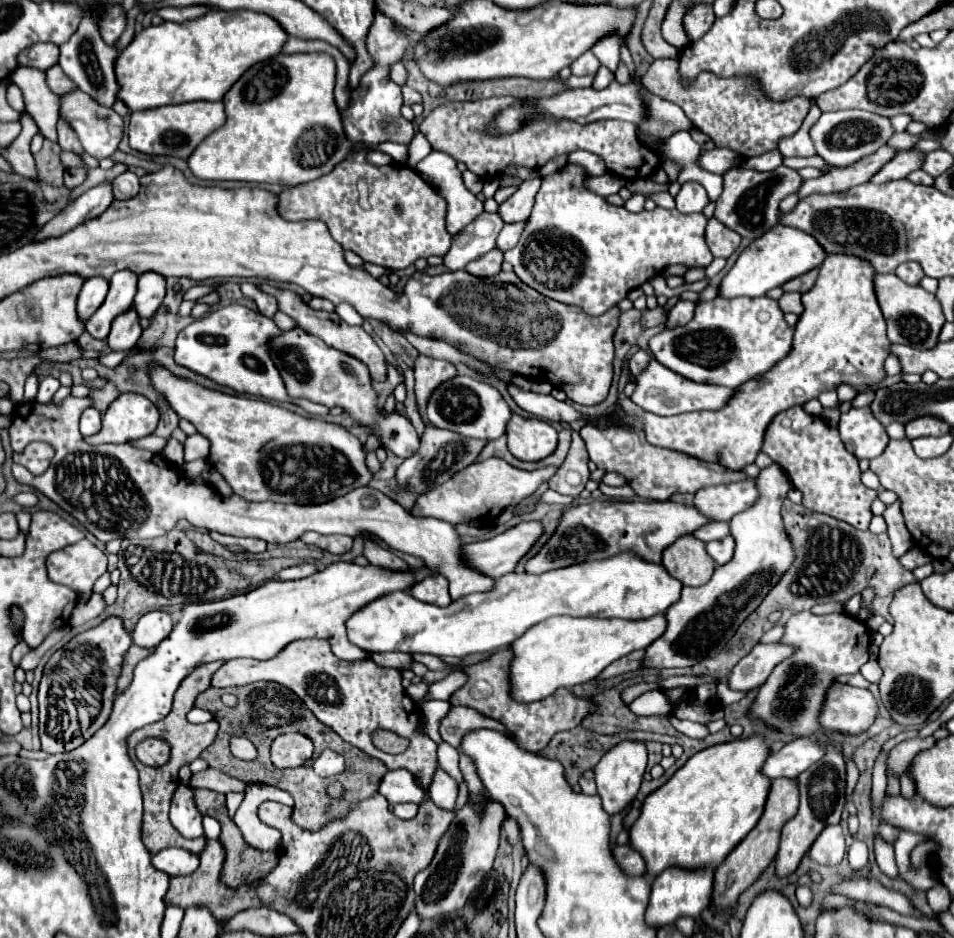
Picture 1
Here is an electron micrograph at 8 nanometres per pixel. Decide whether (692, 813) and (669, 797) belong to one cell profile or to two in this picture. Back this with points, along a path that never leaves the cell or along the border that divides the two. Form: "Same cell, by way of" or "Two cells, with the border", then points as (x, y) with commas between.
Same cell, by way of (681, 808)

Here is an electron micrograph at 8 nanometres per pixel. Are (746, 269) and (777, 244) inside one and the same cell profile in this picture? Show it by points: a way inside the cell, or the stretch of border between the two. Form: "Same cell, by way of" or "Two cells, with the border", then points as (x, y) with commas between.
Same cell, by way of (767, 263)

